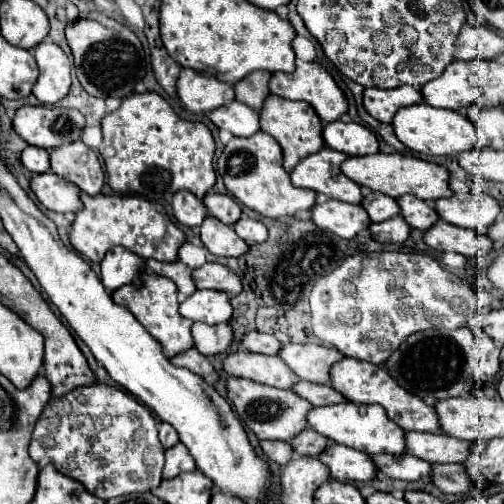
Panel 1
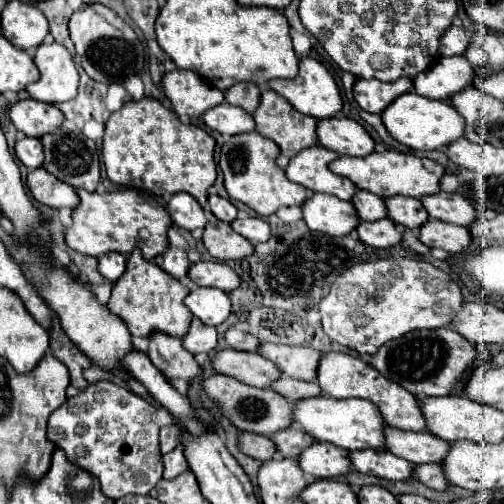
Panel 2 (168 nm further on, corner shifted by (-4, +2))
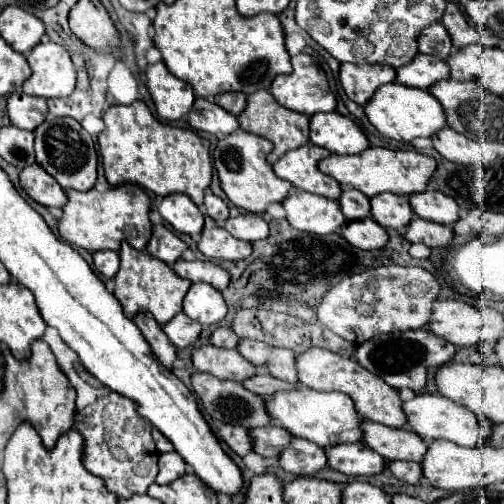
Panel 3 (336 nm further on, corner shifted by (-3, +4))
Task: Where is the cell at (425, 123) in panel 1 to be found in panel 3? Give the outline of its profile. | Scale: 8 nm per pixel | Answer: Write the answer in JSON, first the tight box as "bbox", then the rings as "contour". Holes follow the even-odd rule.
{"bbox":[363,82,445,142],"contour":[[[397,82],[379,86],[363,110],[379,134],[401,142],[413,142],[419,136],[433,136],[439,132],[439,128],[445,126],[441,104],[427,90],[399,86]]]}

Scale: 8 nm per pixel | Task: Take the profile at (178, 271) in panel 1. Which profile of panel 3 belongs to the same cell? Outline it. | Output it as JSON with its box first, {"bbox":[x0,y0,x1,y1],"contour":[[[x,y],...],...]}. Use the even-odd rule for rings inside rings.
{"bbox":[147,224,187,266],"contour":[[[153,224],[153,234],[147,244],[147,252],[151,252],[151,256],[165,260],[165,264],[173,266],[181,258],[181,252],[185,248],[187,244],[177,238],[169,228],[165,228],[163,224]]]}

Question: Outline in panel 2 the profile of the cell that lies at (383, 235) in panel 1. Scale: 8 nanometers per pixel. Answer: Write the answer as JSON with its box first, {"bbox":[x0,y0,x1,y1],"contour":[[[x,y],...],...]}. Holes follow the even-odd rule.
{"bbox":[356,218,402,248],"contour":[[[390,218],[376,222],[360,222],[356,232],[360,240],[372,248],[392,248],[402,240],[402,230]]]}

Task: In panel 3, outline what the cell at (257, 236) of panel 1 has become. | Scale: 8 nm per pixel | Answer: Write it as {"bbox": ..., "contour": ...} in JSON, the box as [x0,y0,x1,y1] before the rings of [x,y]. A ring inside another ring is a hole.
{"bbox":[223,214,269,242],"contour":[[[237,214],[237,216],[231,216],[225,220],[223,228],[239,238],[239,240],[245,240],[245,242],[255,242],[255,240],[263,240],[267,234],[269,234],[269,228],[267,228],[267,222],[259,216],[259,214]]]}

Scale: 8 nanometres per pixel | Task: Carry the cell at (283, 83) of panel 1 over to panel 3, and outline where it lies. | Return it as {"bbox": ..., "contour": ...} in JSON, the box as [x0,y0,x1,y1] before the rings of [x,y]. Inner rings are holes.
{"bbox":[271,54,335,114],"contour":[[[297,54],[291,58],[293,72],[287,76],[277,76],[271,84],[273,98],[295,112],[301,114],[317,114],[317,112],[333,112],[335,96],[329,90],[325,72],[313,62],[307,54]]]}

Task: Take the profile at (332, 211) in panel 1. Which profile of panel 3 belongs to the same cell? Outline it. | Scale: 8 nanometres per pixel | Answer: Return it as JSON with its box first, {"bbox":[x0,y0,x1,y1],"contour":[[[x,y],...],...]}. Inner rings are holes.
{"bbox":[283,192,345,234],"contour":[[[291,192],[283,202],[287,220],[293,228],[311,234],[333,234],[345,220],[337,200],[327,200],[311,192]]]}

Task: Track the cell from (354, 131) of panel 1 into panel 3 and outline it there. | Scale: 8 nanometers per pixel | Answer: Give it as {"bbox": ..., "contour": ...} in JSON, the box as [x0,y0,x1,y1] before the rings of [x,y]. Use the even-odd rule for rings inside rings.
{"bbox":[311,112,369,154],"contour":[[[337,112],[311,116],[311,142],[333,154],[359,154],[369,148],[357,124]]]}

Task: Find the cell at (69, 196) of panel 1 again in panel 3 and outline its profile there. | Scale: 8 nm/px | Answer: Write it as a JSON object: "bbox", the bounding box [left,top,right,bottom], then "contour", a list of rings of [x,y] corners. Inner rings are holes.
{"bbox":[19,164,67,208],"contour":[[[39,164],[23,168],[23,172],[19,174],[19,184],[27,192],[27,196],[33,198],[37,204],[61,208],[67,202],[65,190],[57,184],[53,176],[49,176],[43,168],[39,168]]]}

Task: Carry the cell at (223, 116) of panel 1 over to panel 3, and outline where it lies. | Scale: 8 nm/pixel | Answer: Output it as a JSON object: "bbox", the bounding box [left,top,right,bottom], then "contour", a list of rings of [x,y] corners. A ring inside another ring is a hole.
{"bbox":[187,100,239,138],"contour":[[[195,100],[193,108],[187,114],[187,122],[193,130],[209,132],[217,138],[223,138],[239,128],[239,122],[229,112],[223,112],[215,102],[209,100]]]}

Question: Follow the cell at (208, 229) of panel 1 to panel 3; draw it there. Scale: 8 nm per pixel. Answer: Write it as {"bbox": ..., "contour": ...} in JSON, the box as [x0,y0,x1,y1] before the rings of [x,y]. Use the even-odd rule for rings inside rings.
{"bbox":[197,216,251,260],"contour":[[[205,216],[205,228],[201,232],[197,248],[203,256],[217,260],[245,260],[251,254],[251,244],[235,240],[225,228],[221,228],[209,216]]]}

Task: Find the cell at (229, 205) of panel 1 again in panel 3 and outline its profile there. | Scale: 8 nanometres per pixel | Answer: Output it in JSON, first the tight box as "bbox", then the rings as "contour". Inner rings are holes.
{"bbox":[205,192,229,224],"contour":[[[207,192],[205,194],[205,210],[207,210],[207,214],[217,222],[217,224],[223,224],[227,218],[229,218],[229,208],[227,208],[227,204],[221,200],[221,198],[217,198],[213,192]]]}

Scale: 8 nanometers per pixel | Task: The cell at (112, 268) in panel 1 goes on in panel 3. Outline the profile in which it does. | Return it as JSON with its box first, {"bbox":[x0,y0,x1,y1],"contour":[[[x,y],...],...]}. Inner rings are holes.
{"bbox":[93,250,119,278],"contour":[[[99,250],[99,252],[93,252],[93,264],[101,276],[113,278],[119,268],[119,256],[113,250]]]}

